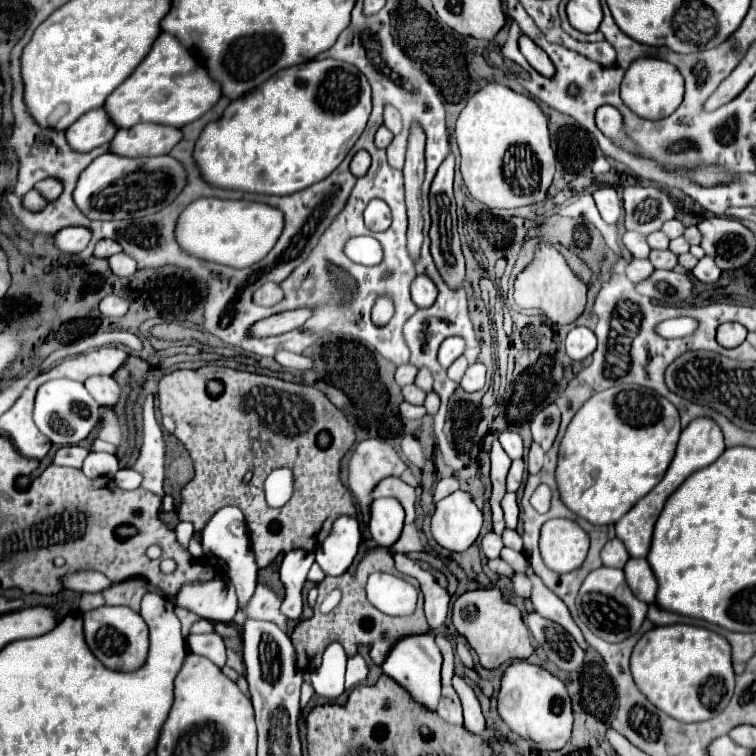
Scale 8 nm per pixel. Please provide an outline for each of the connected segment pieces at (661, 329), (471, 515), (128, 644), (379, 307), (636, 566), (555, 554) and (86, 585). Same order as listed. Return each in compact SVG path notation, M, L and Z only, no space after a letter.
M679 316L671 320L663 320L661 326L657 326L657 334L663 338L685 338L697 330L697 320L689 316Z
M457 490L435 504L431 534L439 546L451 552L465 552L477 540L481 524L481 510L467 492Z
M101 606L83 614L85 620L85 640L93 656L109 670L135 672L139 670L149 652L149 628L141 614L127 606Z
M379 298L377 304L373 306L373 322L377 326L383 326L385 322L389 322L393 316L393 302L387 298Z
M629 558L623 572L633 594L641 598L641 602L653 604L655 594L657 594L657 580L653 576L649 562L645 558Z
M547 520L541 528L539 550L549 570L565 574L583 564L589 550L589 536L573 520Z
M75 572L65 576L65 588L75 592L103 592L111 586L113 582L101 572Z

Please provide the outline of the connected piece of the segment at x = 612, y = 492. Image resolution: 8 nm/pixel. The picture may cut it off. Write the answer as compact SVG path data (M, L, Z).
M639 384L613 386L591 396L567 426L567 432L559 444L559 460L555 480L561 502L577 516L595 526L615 524L627 514L639 498L651 492L663 478L667 466L673 460L675 446L681 434L677 408L661 394L643 388Z

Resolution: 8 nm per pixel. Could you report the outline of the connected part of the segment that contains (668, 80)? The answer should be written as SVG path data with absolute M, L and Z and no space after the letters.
M637 58L631 62L625 78L621 82L621 98L623 102L641 118L661 120L677 110L683 100L683 76L679 70L659 58Z

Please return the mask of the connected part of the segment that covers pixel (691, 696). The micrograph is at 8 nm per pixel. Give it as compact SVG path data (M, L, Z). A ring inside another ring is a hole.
M687 624L657 626L645 632L635 644L631 654L631 676L637 688L641 690L641 694L645 694L645 698L649 698L653 706L657 706L659 710L663 710L665 714L669 714L679 722L701 722L701 720L713 718L727 706L735 688L729 642L711 630L687 626Z

